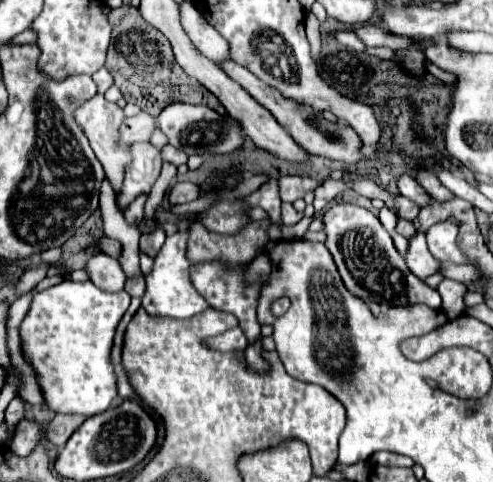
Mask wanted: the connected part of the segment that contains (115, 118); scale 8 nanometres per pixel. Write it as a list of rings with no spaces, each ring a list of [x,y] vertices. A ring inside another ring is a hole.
[[[98,95],[98,97],[92,97],[90,101],[78,105],[76,111],[74,111],[74,119],[82,127],[82,131],[86,133],[86,137],[88,137],[88,141],[90,141],[90,145],[92,145],[98,161],[102,163],[102,167],[106,171],[106,177],[110,179],[114,191],[120,191],[120,187],[122,187],[122,175],[124,175],[124,165],[130,163],[128,147],[118,147],[116,145],[116,141],[118,141],[118,127],[124,121],[122,109],[116,103],[106,101],[103,95]]]

